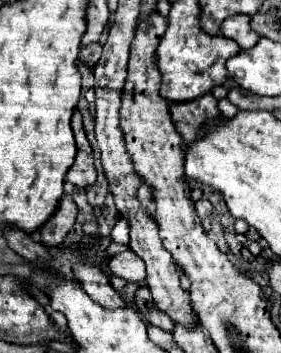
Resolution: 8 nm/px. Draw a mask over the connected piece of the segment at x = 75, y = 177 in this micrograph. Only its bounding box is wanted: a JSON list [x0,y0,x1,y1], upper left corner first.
[66,108,96,188]

